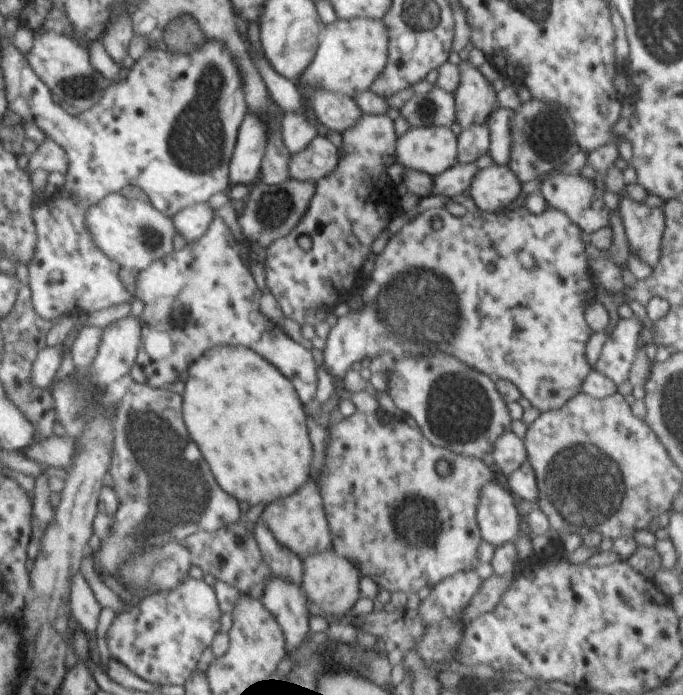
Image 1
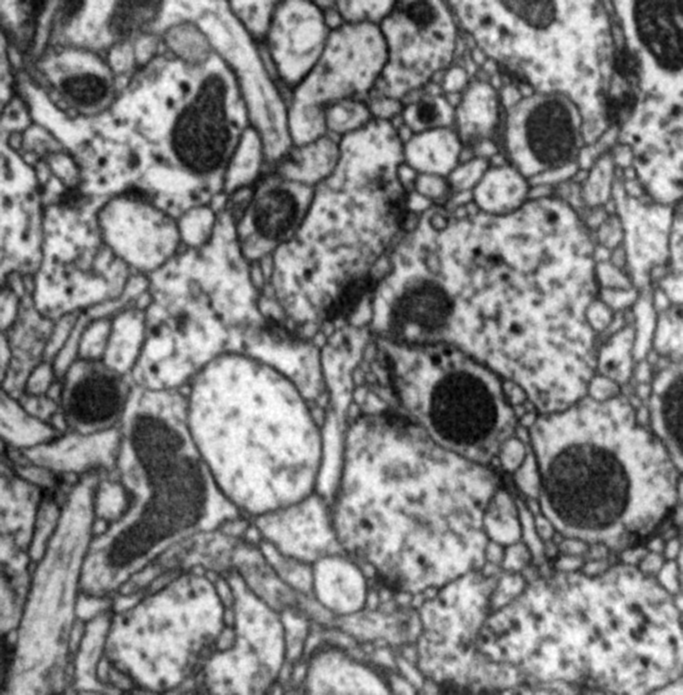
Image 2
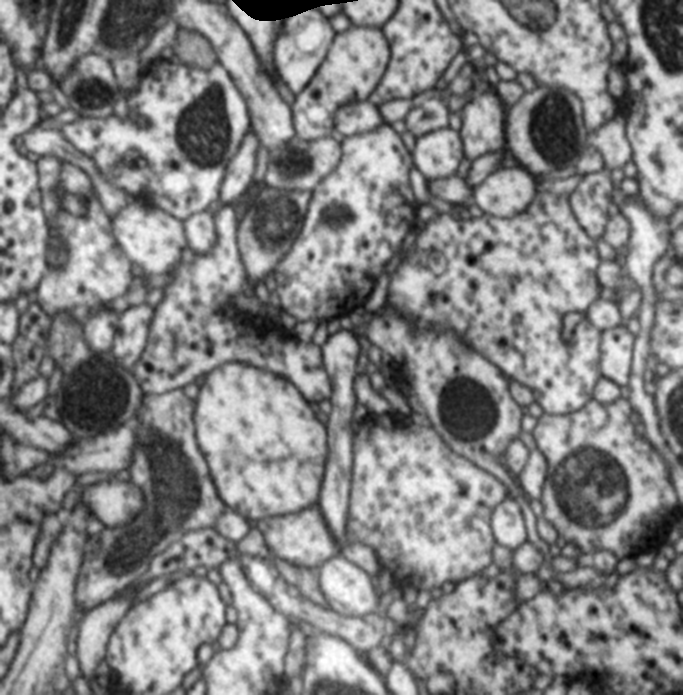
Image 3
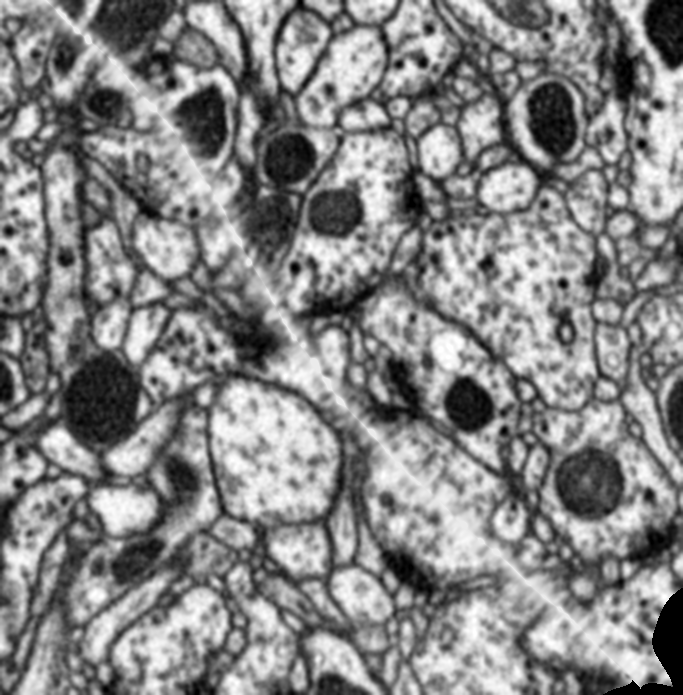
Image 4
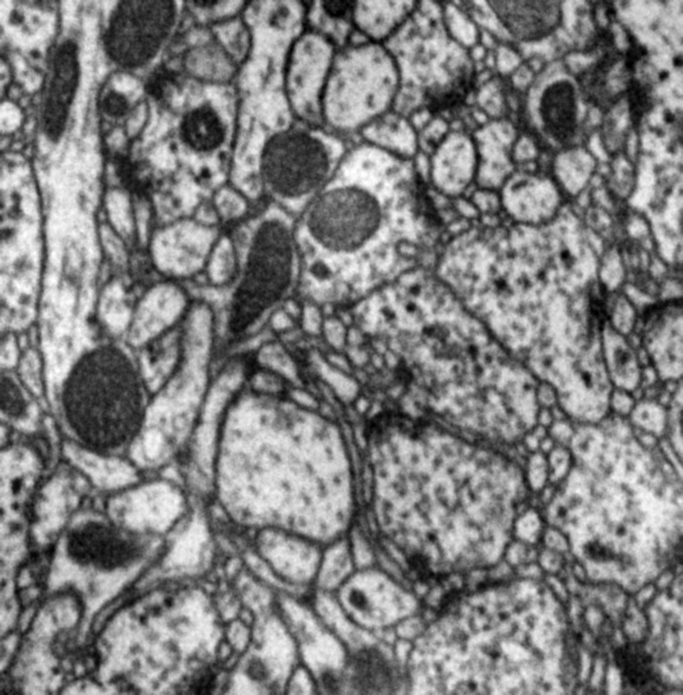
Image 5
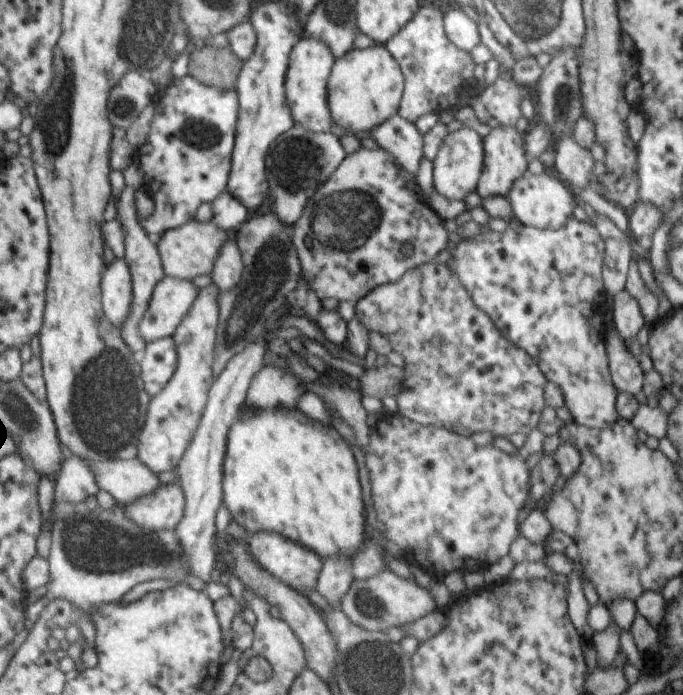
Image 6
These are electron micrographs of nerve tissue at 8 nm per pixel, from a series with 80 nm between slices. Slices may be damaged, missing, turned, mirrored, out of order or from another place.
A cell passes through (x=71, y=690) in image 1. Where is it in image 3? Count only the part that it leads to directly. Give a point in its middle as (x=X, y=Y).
(x=96, y=628)

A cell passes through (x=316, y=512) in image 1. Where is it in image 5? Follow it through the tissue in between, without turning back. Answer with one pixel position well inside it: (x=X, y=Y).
(x=297, y=560)

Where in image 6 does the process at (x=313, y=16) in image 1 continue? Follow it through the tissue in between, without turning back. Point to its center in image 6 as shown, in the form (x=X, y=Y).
(x=311, y=61)

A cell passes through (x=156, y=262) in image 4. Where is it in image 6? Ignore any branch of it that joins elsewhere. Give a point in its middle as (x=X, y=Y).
(x=188, y=252)

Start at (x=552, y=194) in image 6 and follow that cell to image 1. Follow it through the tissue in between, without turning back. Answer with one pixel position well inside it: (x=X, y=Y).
(x=495, y=187)

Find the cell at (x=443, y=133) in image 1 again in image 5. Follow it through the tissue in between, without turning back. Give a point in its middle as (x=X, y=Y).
(x=453, y=164)

